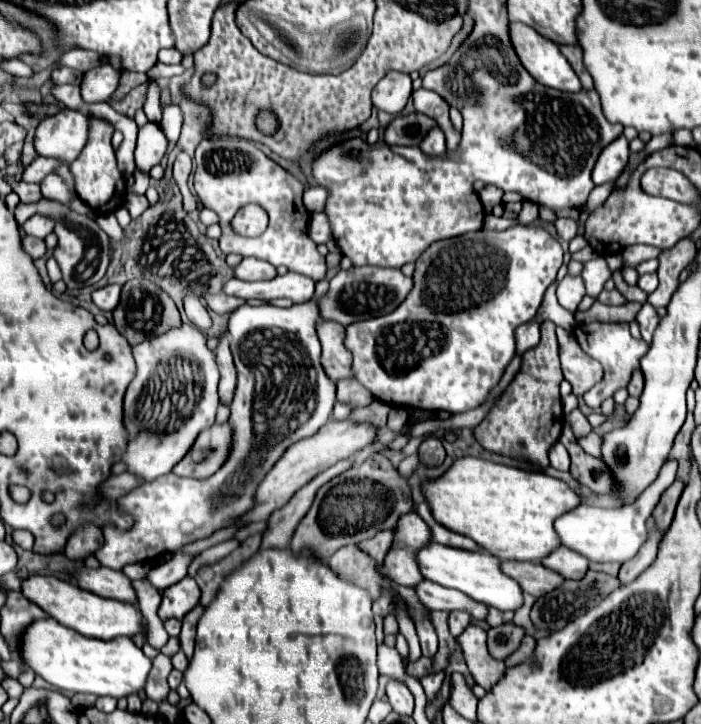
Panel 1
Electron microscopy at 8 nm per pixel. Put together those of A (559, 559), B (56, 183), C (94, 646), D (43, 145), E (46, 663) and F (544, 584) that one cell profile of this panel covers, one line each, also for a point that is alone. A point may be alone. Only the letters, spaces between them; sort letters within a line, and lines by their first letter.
A
B
C E
D
F

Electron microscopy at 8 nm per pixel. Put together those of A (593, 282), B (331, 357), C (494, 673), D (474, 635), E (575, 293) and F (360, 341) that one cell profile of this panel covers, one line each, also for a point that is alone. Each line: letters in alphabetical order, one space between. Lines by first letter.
A
B
C D
E
F

